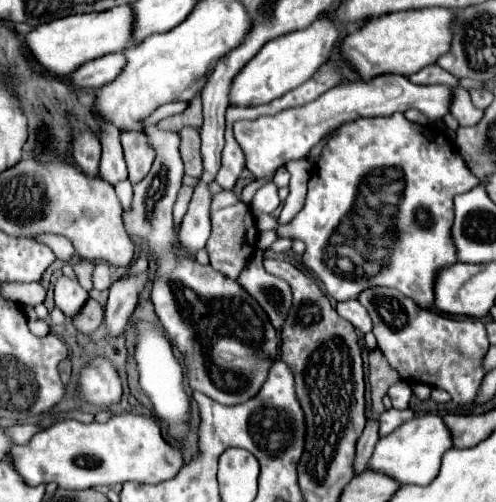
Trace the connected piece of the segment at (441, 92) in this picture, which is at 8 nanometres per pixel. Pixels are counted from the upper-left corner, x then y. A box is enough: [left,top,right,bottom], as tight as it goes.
[233,75,453,179]

